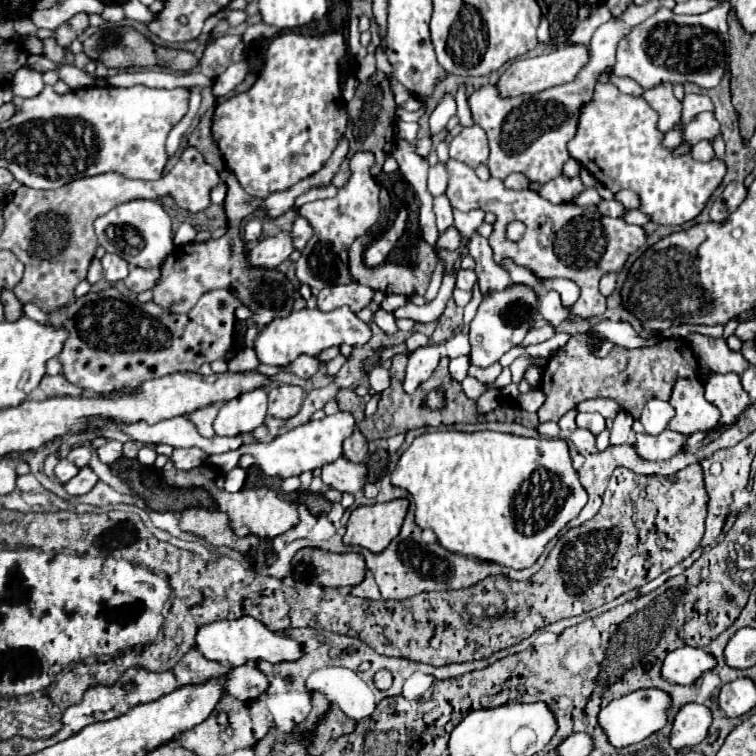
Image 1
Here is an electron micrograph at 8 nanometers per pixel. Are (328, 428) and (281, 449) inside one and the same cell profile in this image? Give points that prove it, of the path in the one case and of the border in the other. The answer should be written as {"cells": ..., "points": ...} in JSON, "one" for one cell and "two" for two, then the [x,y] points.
{"cells":"one","points":[[307,438]]}

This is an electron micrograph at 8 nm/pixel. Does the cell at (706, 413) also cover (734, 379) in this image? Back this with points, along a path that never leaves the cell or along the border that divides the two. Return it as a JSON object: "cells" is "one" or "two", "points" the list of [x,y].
{"cells":"two","points":[[705,383],[706,400],[717,406],[721,412],[719,425],[710,433],[707,433]]}

